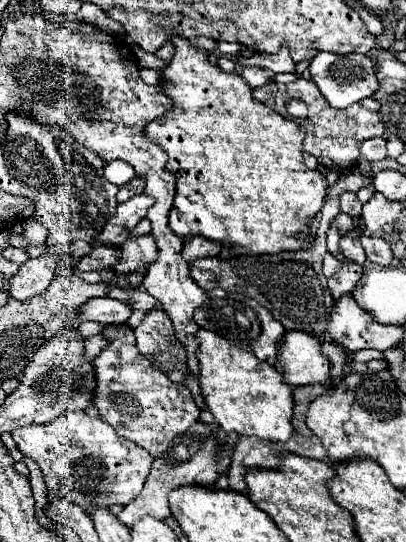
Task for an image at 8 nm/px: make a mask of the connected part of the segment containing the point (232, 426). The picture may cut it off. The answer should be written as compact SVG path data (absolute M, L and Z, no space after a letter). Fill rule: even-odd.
M199 328L195 336L199 342L199 386L207 410L213 414L217 424L227 434L237 432L259 436L263 440L287 442L293 436L293 390L283 382L283 378L279 378L279 372L271 364L259 362L255 354L239 350L215 332Z

